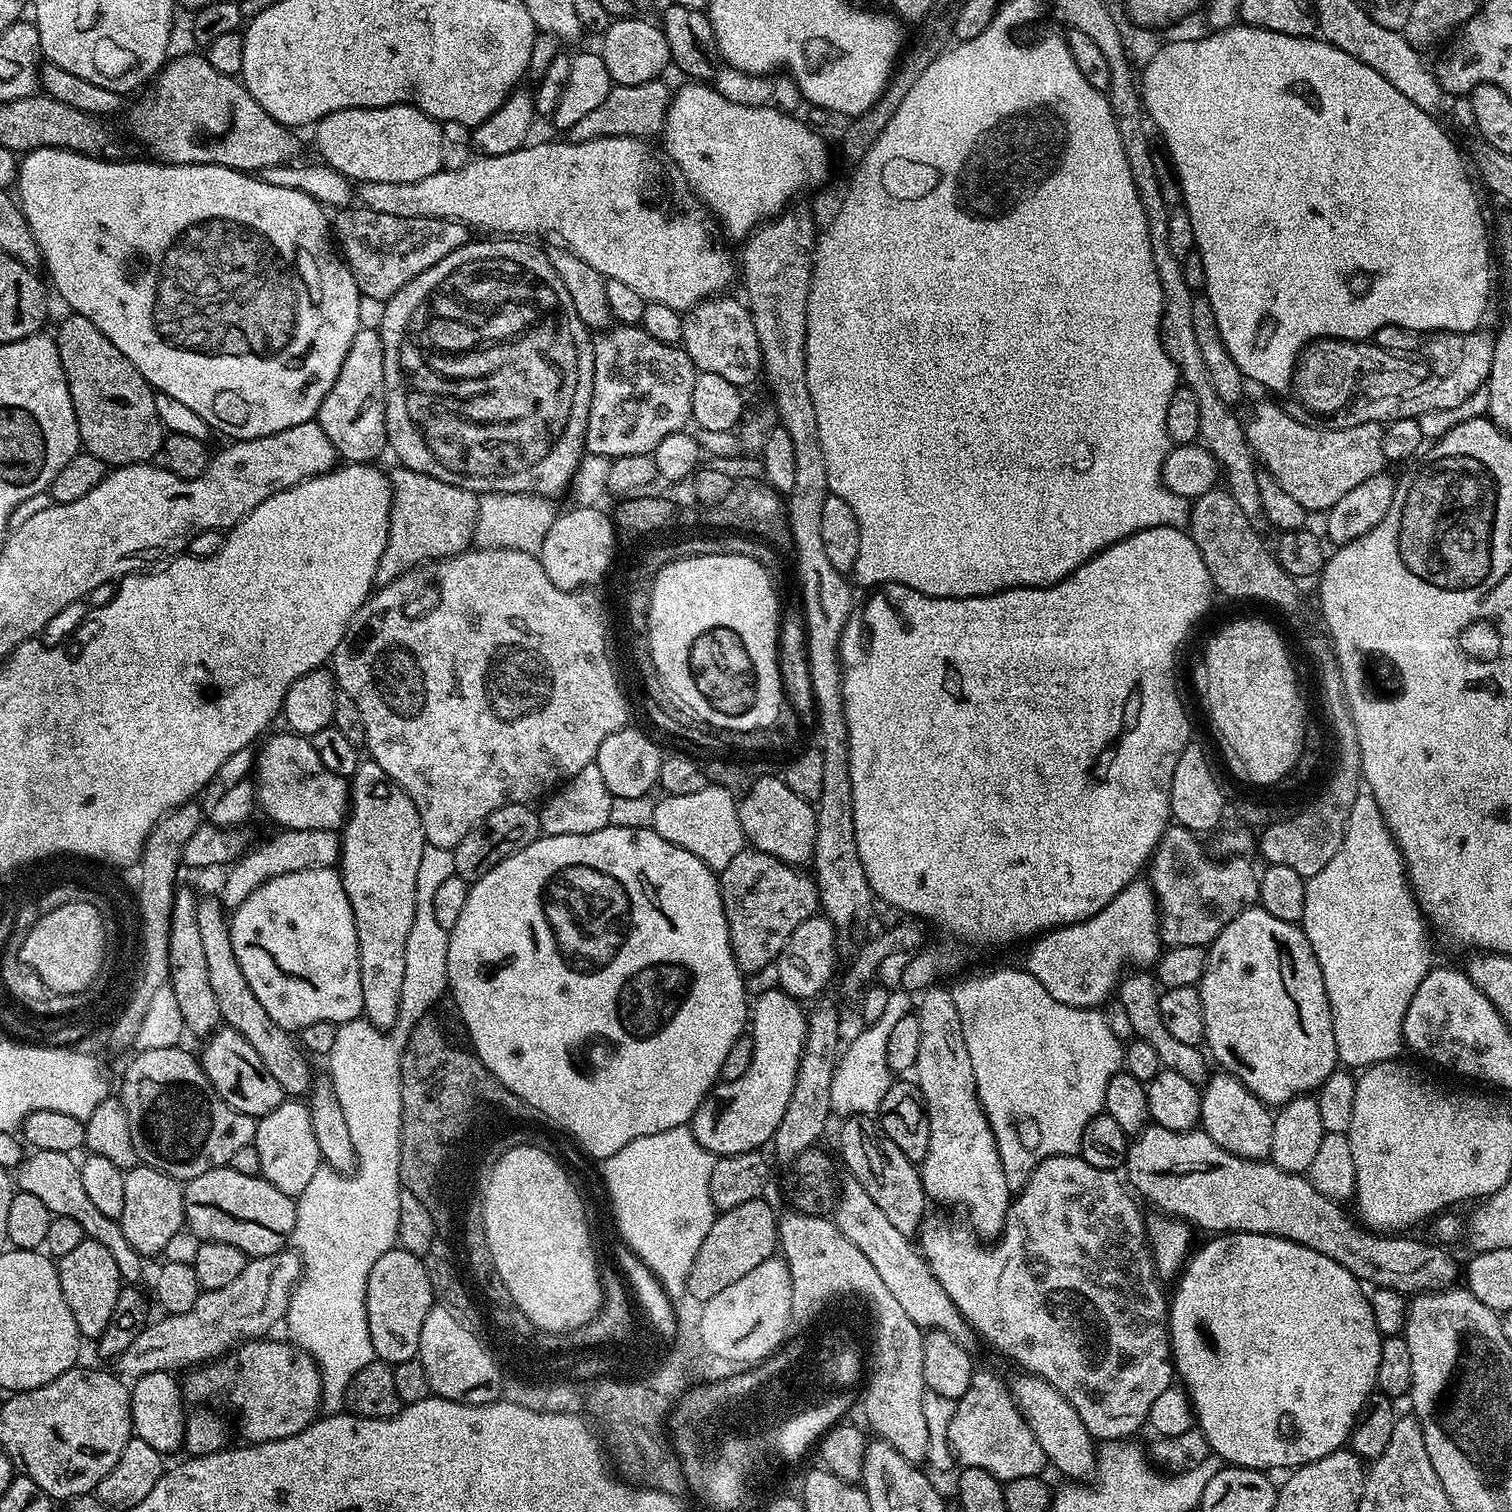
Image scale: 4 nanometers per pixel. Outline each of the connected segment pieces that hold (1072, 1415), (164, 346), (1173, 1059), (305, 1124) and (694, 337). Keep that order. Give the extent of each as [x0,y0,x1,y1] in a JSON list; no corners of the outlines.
[[1010,1375,1098,1481],[18,148,362,441],[1118,970,1210,1086],[256,1098,322,1198],[682,294,761,386]]

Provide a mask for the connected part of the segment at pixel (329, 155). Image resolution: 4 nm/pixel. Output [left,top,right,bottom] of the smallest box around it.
[314,104,441,182]

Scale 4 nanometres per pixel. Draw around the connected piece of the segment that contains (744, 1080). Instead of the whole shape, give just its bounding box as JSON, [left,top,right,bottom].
[690,986,808,1158]

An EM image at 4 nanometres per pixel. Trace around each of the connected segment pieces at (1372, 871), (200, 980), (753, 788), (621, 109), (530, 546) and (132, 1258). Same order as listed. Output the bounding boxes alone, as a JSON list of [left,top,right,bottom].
[[1302,791,1434,1070],[167,887,221,1038],[738,774,816,866],[567,79,672,144],[475,492,558,554],[14,1151,145,1282]]

